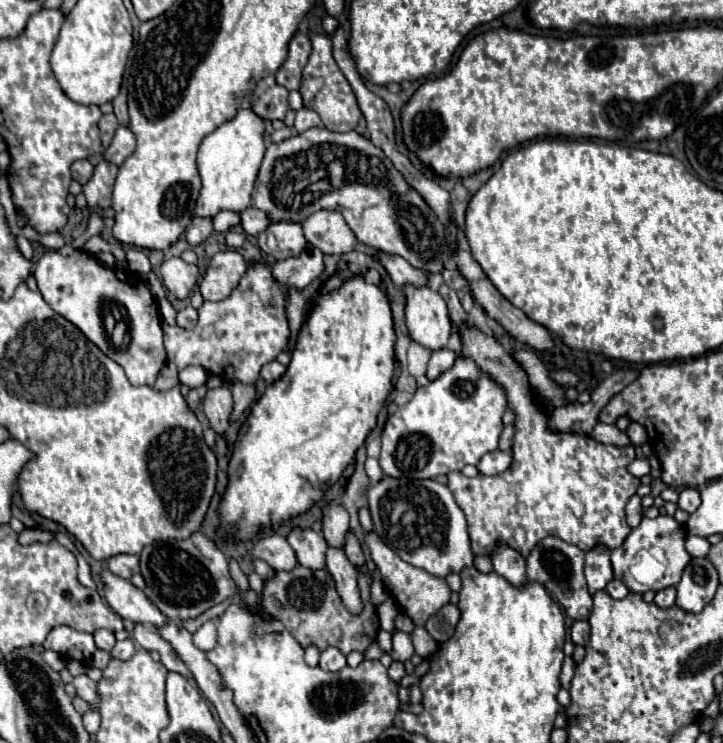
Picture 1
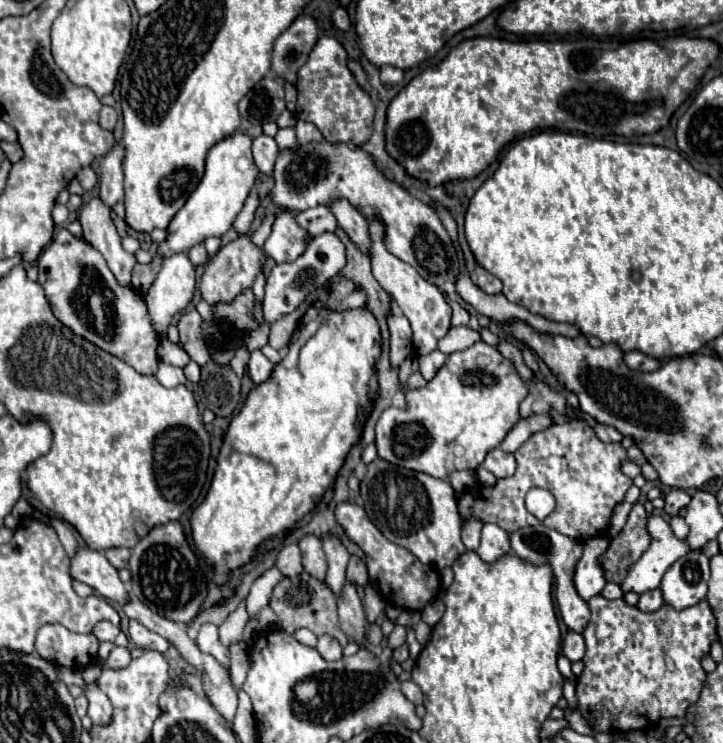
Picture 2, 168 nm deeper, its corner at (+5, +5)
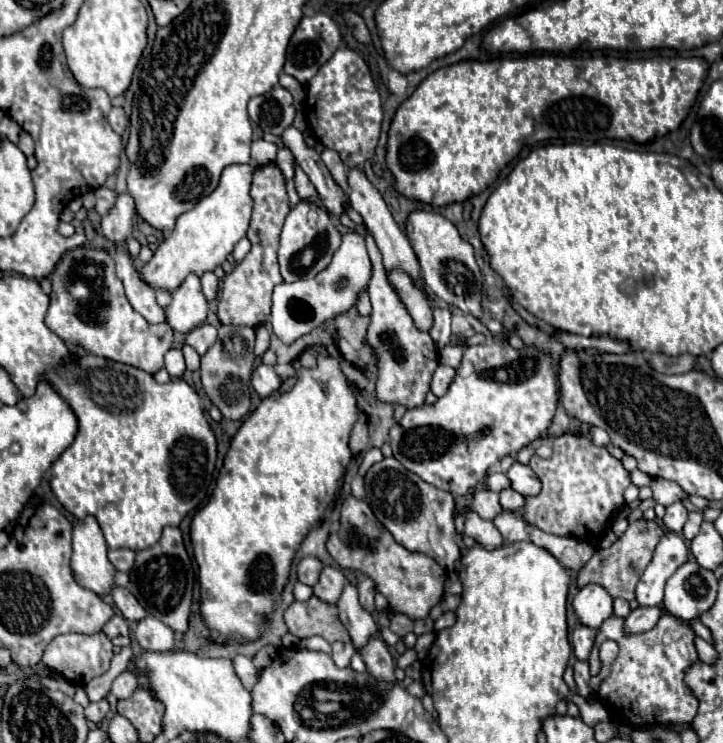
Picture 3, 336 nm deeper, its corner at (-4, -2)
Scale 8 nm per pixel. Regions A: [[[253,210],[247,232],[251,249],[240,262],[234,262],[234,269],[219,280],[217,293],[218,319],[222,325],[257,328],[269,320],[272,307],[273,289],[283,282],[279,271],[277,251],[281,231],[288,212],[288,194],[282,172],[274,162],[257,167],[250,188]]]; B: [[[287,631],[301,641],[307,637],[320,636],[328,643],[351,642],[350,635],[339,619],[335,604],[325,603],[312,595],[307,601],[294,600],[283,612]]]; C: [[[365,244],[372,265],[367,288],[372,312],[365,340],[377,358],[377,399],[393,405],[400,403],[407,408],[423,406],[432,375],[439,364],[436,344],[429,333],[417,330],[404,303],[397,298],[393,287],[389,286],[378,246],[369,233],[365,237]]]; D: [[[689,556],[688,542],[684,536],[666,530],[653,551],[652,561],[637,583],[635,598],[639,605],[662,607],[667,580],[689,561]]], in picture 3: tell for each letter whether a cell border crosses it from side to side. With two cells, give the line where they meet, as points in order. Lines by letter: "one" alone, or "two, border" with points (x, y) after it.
A: one
B: one
C: one
D: one

